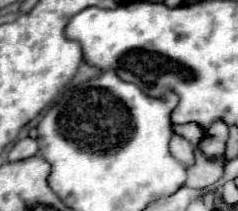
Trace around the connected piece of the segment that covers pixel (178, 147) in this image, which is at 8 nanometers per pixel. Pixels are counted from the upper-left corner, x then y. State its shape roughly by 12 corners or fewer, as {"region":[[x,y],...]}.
{"region":[[172,137],[170,153],[184,167],[194,165],[194,147]]}

